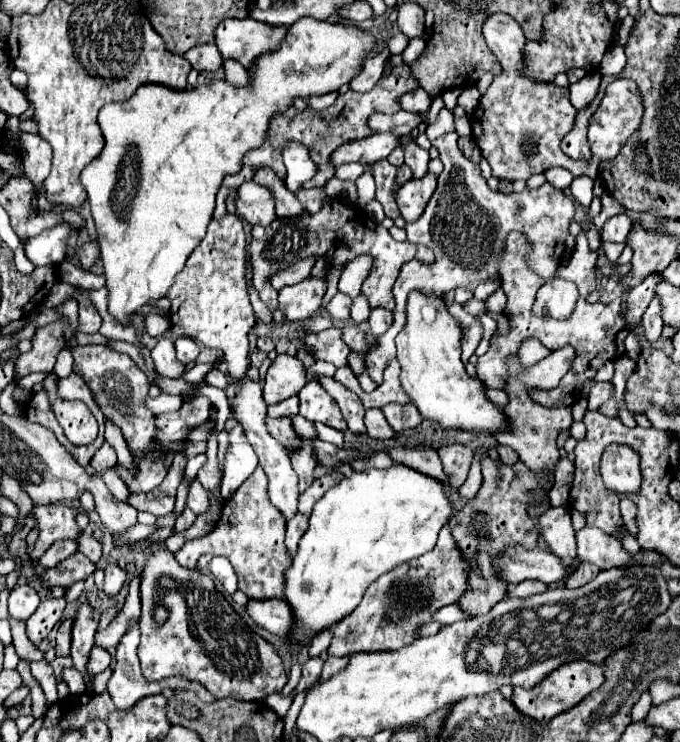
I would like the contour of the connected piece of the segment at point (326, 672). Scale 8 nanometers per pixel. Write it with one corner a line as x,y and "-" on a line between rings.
328,657
326,659
326,663
324,663
324,669
322,669
322,675
320,675
320,681
326,681
328,677
332,677
334,673
338,673
340,669
344,669
346,667
346,663
348,663
348,657

